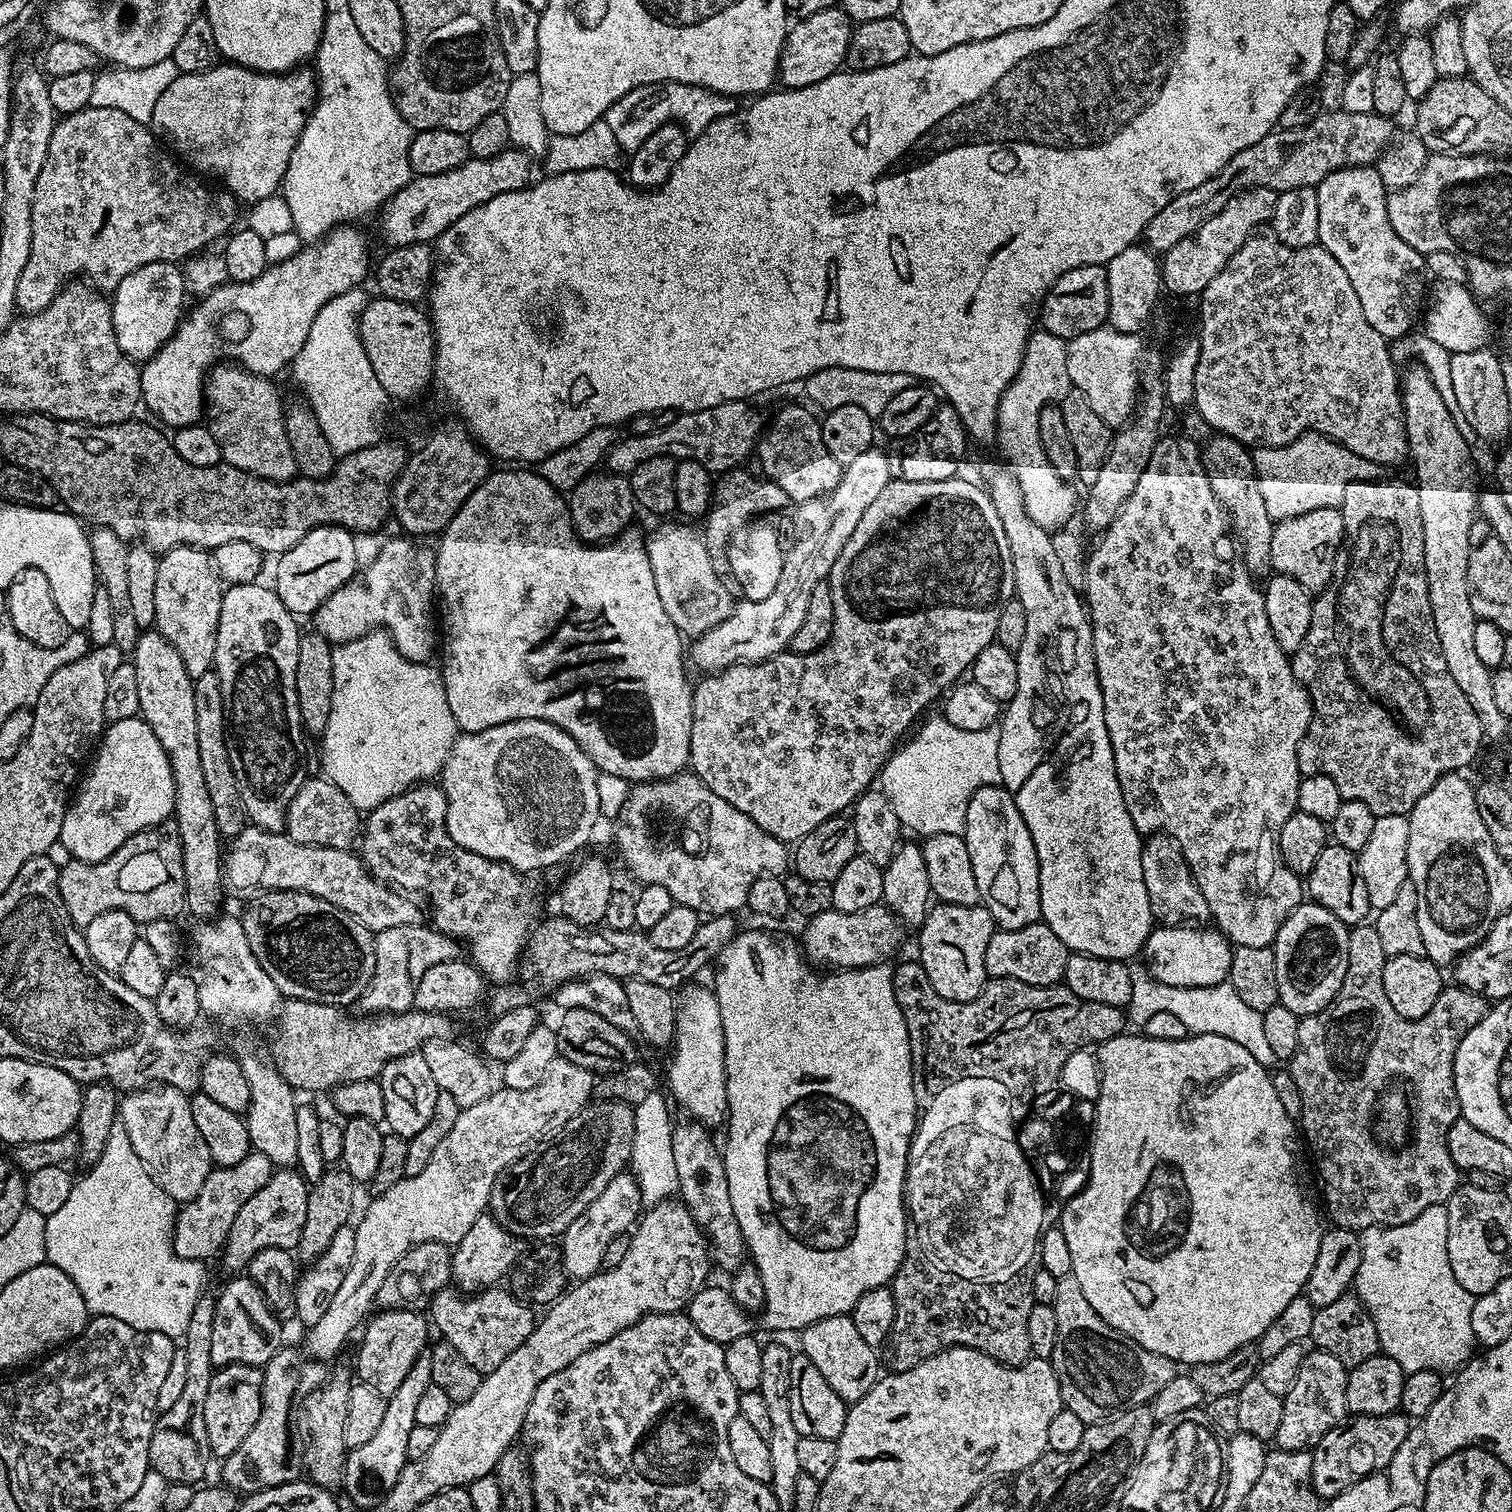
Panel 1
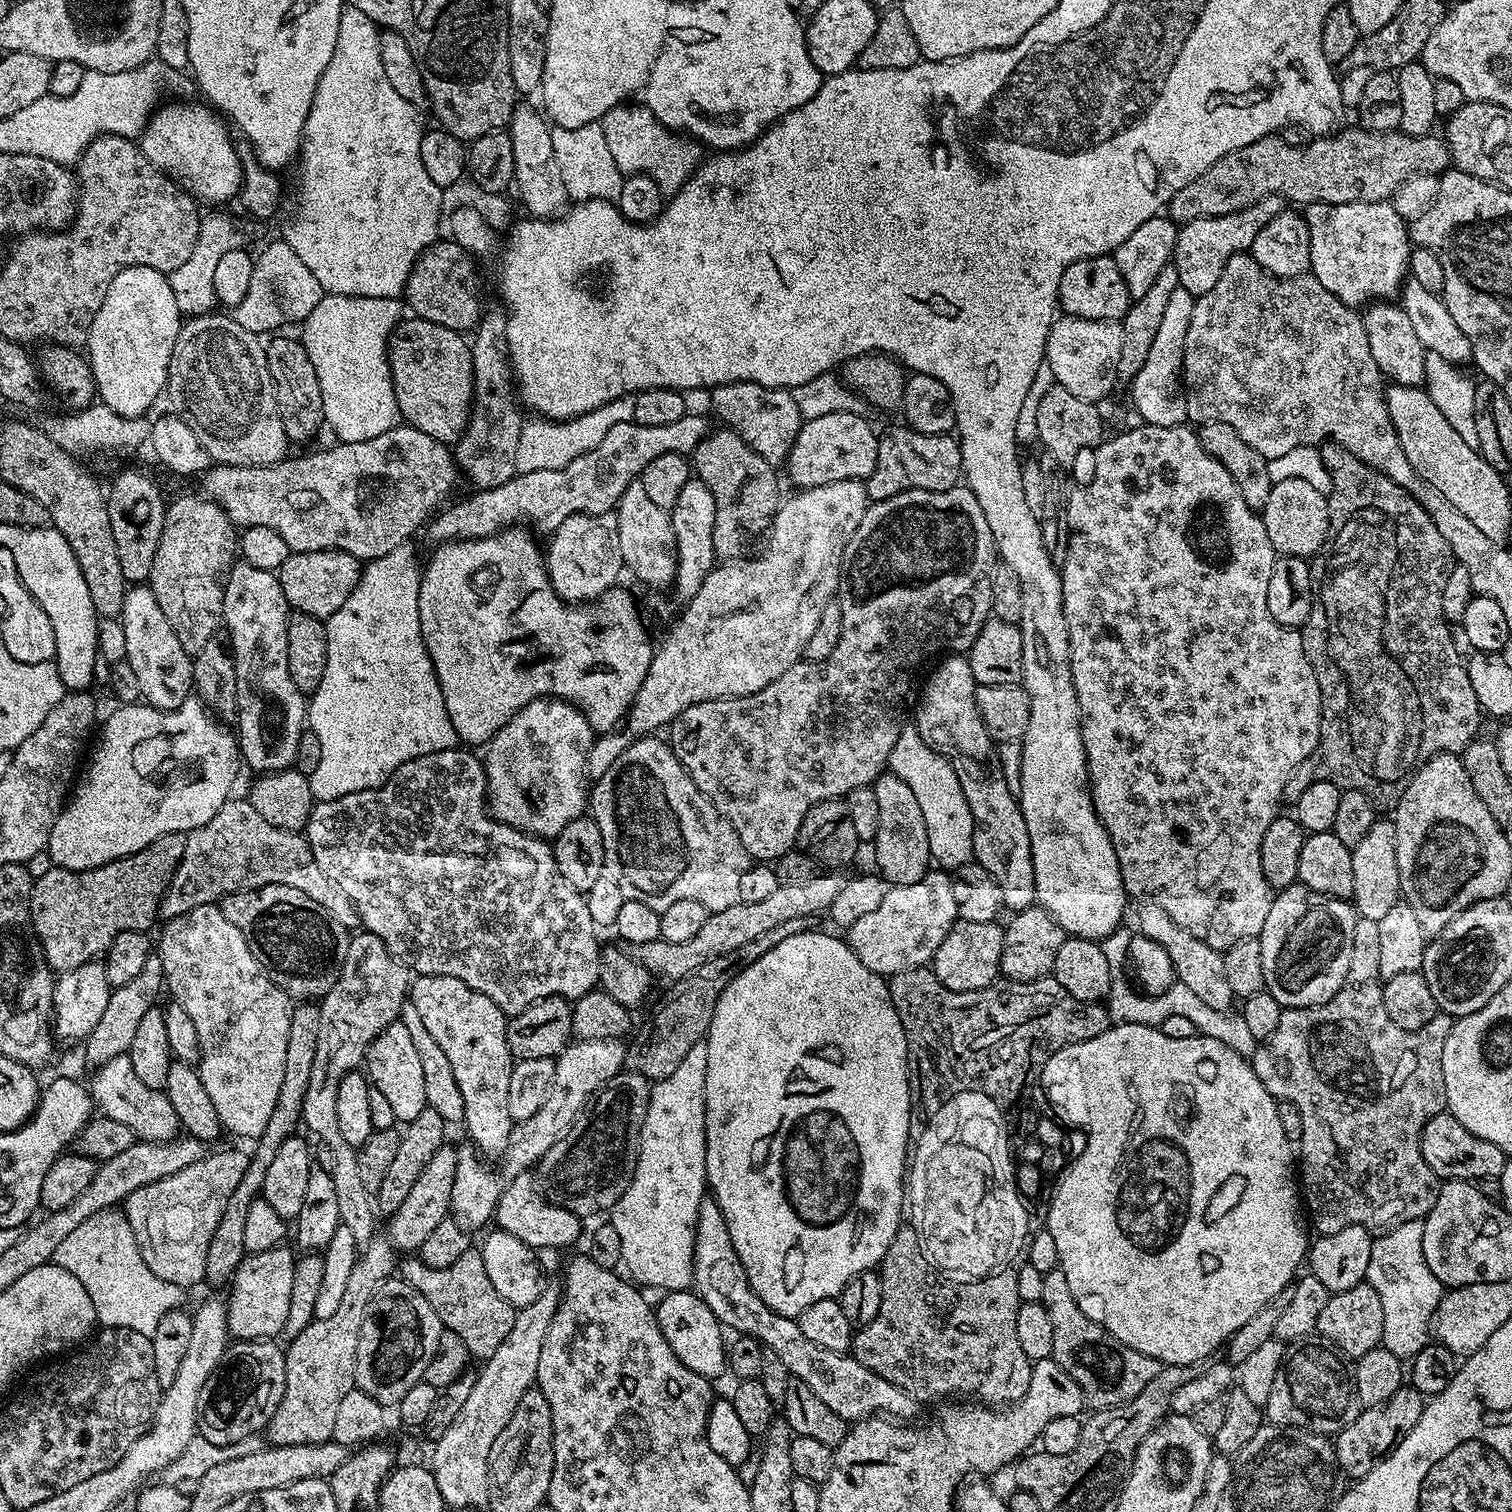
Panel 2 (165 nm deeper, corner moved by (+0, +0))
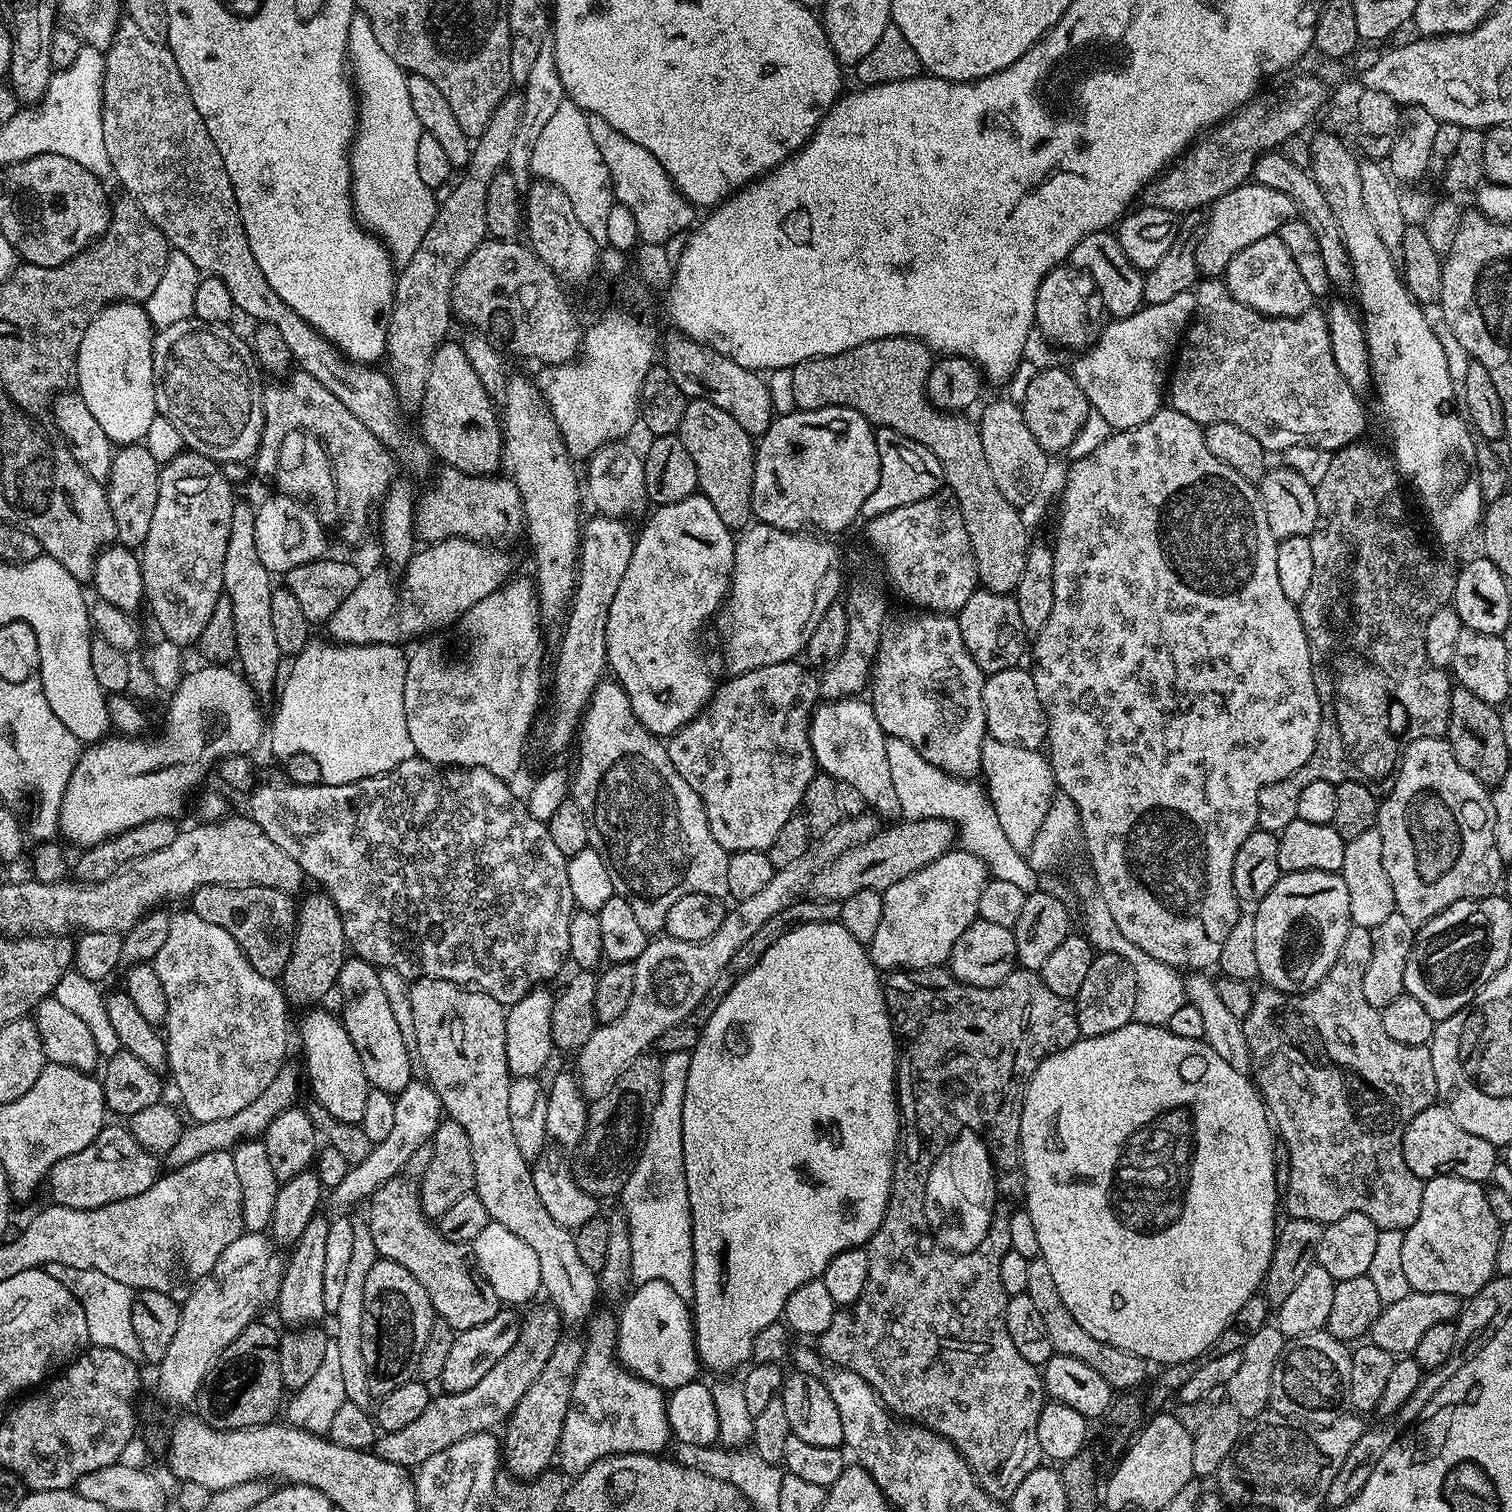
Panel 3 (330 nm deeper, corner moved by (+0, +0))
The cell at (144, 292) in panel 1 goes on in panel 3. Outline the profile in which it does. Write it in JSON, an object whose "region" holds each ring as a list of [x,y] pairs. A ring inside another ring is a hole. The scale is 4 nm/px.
{"region":[[[136,302],[109,304],[96,315],[94,322],[90,322],[86,334],[82,334],[75,387],[113,445],[143,441],[146,430],[150,430],[150,422],[158,415],[152,365],[153,335],[154,325],[145,309]]]}

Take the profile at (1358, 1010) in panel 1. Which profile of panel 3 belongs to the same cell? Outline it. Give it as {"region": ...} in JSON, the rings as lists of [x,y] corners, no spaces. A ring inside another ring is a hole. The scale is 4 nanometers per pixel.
{"region":[[[1353,924],[1346,934],[1346,942],[1326,978],[1318,982],[1307,992],[1281,992],[1280,989],[1271,986],[1260,986],[1252,993],[1252,1005],[1250,1010],[1242,1018],[1244,1025],[1244,1037],[1246,1046],[1252,1055],[1254,1080],[1262,1095],[1271,1119],[1274,1121],[1275,1131],[1279,1139],[1287,1144],[1290,1156],[1290,1182],[1286,1191],[1288,1197],[1289,1217],[1310,1218],[1322,1225],[1333,1224],[1338,1218],[1342,1218],[1351,1212],[1366,1214],[1376,1223],[1376,1227],[1408,1228],[1418,1218],[1418,1210],[1422,1210],[1422,1190],[1425,1181],[1419,1180],[1406,1166],[1406,1158],[1402,1154],[1402,1138],[1406,1126],[1422,1110],[1433,1107],[1437,1103],[1436,1083],[1434,1082],[1434,1062],[1432,1053],[1427,1047],[1402,1046],[1400,1042],[1394,1042],[1390,1034],[1382,1026],[1380,1009],[1370,1006],[1366,1002],[1366,994],[1362,994],[1362,977],[1366,974],[1366,966],[1370,966],[1370,946],[1372,945],[1372,933],[1367,928]]]}

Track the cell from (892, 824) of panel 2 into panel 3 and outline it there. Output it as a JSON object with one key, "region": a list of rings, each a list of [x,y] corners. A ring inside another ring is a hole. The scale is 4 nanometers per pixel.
{"region":[[[860,696],[837,697],[813,709],[809,717],[808,740],[817,767],[839,783],[858,790],[865,805],[881,817],[897,815],[898,794],[891,781],[889,759],[886,758],[888,737],[878,724],[871,701]]]}

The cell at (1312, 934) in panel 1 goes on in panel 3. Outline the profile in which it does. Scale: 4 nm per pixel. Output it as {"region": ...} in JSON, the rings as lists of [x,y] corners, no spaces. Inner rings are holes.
{"region":[[[1302,870],[1285,872],[1280,881],[1272,887],[1255,905],[1252,916],[1254,922],[1254,947],[1258,954],[1259,979],[1265,985],[1278,988],[1281,992],[1307,992],[1334,966],[1342,946],[1346,942],[1348,929],[1352,927],[1350,918],[1350,890],[1339,872],[1326,870]]]}

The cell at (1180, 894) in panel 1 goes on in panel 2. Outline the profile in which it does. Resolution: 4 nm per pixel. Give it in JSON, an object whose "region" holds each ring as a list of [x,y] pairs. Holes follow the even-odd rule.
{"region":[[[1155,902],[1144,903],[1148,904],[1140,908],[1139,935],[1153,939],[1166,950],[1173,962],[1175,979],[1181,984],[1190,986],[1190,990],[1194,990],[1194,994],[1198,994],[1198,998],[1202,998],[1206,1006],[1214,1006],[1214,1010],[1219,1012],[1229,1011],[1233,1007],[1231,1004],[1234,1003],[1234,997],[1230,990],[1230,981],[1226,979],[1226,966],[1222,953],[1216,948],[1206,946],[1206,942],[1194,938],[1190,930],[1180,928],[1178,922],[1174,922],[1174,918],[1170,918],[1170,914],[1162,910],[1162,906],[1158,906]]]}

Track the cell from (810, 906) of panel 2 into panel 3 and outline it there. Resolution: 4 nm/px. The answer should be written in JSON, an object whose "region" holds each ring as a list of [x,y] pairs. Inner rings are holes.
{"region":[[[928,818],[903,823],[889,832],[881,831],[875,838],[843,852],[838,859],[812,877],[811,891],[816,891],[821,901],[841,902],[850,898],[850,894],[858,894],[858,890],[875,890],[882,894],[887,888],[894,886],[894,882],[902,882],[902,878],[922,870],[930,862],[953,851],[957,843],[958,836],[954,825],[948,820]]]}

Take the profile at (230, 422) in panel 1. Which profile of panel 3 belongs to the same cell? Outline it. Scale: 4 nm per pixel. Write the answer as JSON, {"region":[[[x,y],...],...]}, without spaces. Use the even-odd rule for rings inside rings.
{"region":[[[195,318],[175,322],[159,329],[152,337],[152,365],[154,366],[154,390],[156,410],[174,422],[174,430],[184,439],[191,451],[217,462],[249,461],[260,447],[264,412],[258,392],[252,389],[252,376],[248,364],[240,357],[240,348],[230,333],[219,327],[203,324]]]}

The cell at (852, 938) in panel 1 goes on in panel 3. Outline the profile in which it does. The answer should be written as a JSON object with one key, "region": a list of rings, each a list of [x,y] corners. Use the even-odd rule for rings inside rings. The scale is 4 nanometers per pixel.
{"region":[[[953,850],[930,862],[922,870],[894,882],[894,886],[882,893],[882,922],[870,945],[873,964],[880,970],[927,970],[943,965],[954,942],[962,938],[962,930],[978,919],[978,902],[984,893],[984,885],[990,879],[990,868],[973,852]]]}

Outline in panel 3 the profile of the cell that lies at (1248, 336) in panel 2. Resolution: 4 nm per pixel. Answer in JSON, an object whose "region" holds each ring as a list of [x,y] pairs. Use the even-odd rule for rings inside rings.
{"region":[[[1218,278],[1201,279],[1195,293],[1196,314],[1182,337],[1166,388],[1171,408],[1201,426],[1218,422],[1239,426],[1258,438],[1269,453],[1282,454],[1290,446],[1314,446],[1333,453],[1363,437],[1364,408],[1356,401],[1357,391],[1334,362],[1326,320],[1319,311],[1290,320],[1261,316],[1238,303]]]}

